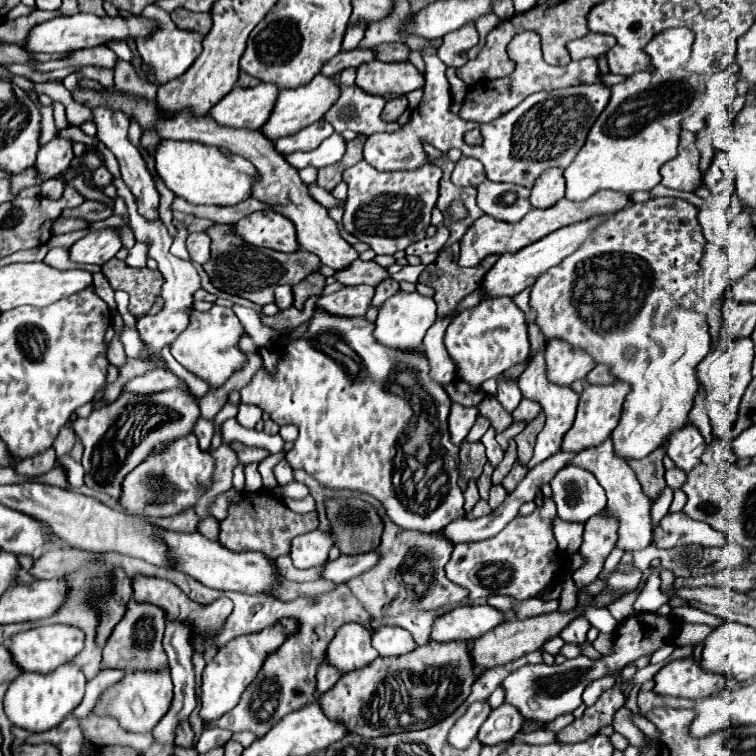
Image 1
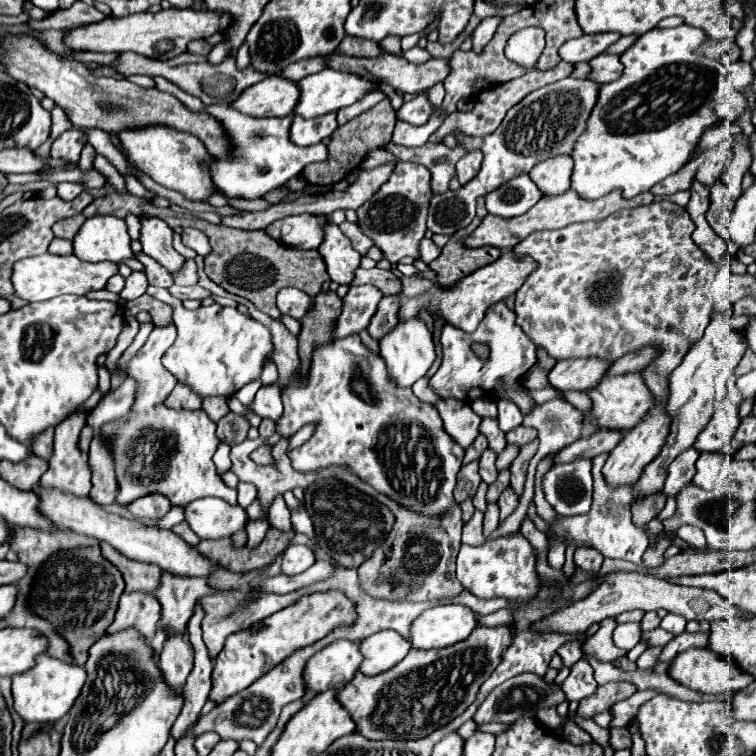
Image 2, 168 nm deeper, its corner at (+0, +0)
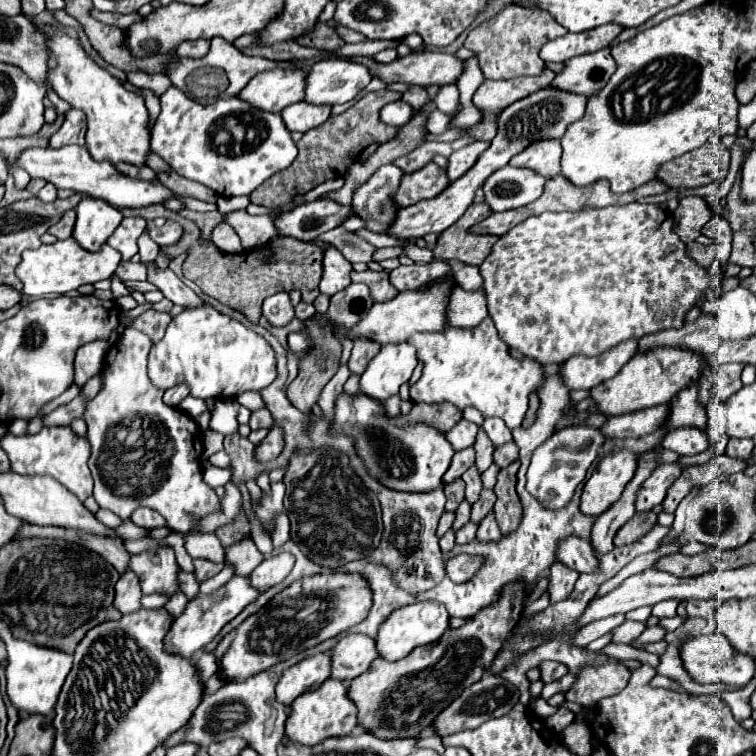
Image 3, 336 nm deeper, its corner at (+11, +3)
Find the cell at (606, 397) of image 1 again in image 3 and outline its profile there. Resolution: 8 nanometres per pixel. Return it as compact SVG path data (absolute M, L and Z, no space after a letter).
M654 348L652 352L644 352L644 356L640 356L638 352L624 364L624 368L612 380L606 380L590 388L590 398L596 402L596 408L604 416L646 410L656 404L666 404L668 400L672 400L678 394L678 390L694 382L704 368L706 368L704 356L680 348Z

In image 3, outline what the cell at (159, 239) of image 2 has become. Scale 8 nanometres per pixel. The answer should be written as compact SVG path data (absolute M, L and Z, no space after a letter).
M148 262L146 270L148 270L148 282L158 286L160 292L174 304L180 304L186 308L202 306L202 300L170 268L160 268L156 262Z

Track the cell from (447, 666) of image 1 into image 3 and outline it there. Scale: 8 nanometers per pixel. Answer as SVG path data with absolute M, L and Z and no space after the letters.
M508 588L504 592L504 600L500 604L492 604L492 608L484 608L484 612L478 612L468 620L468 624L448 630L436 644L414 648L406 658L398 662L388 662L384 658L376 658L372 662L372 670L364 672L362 676L354 678L348 688L348 698L358 706L358 724L366 728L376 738L392 740L392 738L414 738L424 728L432 726L436 716L460 696L462 690L466 690L470 684L478 682L484 674L484 668L492 664L498 650L504 646L506 638L512 634L514 626L520 622L520 614L524 608L524 596L520 596L520 588Z

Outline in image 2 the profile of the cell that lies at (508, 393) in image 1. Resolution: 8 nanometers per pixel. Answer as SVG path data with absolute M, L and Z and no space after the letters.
M499 401L499 429L509 433L511 429L519 427L523 421L523 415L519 413L519 409L515 407L515 403L507 403L507 401Z

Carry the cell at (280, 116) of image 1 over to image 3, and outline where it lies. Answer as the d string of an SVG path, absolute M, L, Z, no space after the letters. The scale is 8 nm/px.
M320 60L310 68L304 90L304 100L310 104L350 102L372 80L368 68L354 60Z

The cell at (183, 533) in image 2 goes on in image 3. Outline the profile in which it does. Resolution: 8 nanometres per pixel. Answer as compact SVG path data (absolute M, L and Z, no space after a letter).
M130 519L115 529L118 538L124 542L125 548L130 554L138 554L138 540L147 536L147 529L138 527Z

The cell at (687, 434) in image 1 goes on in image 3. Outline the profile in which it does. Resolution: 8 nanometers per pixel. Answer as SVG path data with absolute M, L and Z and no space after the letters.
M680 462L660 464L652 472L652 476L642 484L642 490L638 492L638 500L636 500L636 510L646 512L646 510L652 510L654 506L658 506L666 498L668 488L682 474L682 470L684 468L680 466Z

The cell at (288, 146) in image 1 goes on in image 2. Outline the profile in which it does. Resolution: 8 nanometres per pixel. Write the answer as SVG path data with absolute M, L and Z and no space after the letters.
M335 113L313 117L313 119L303 119L301 115L293 115L291 141L299 145L315 145L327 139L335 129L337 129Z

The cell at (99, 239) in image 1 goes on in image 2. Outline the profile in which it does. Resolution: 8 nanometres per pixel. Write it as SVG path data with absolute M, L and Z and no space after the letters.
M95 215L87 219L73 239L75 255L83 261L115 261L135 257L131 251L131 237L123 219L115 215Z

